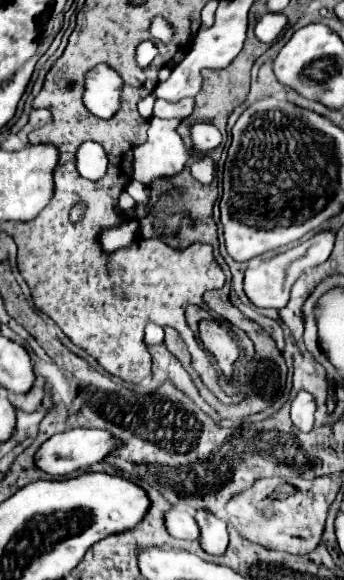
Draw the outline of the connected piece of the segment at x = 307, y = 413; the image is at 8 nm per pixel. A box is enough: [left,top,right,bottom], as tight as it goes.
[290,391,316,433]

